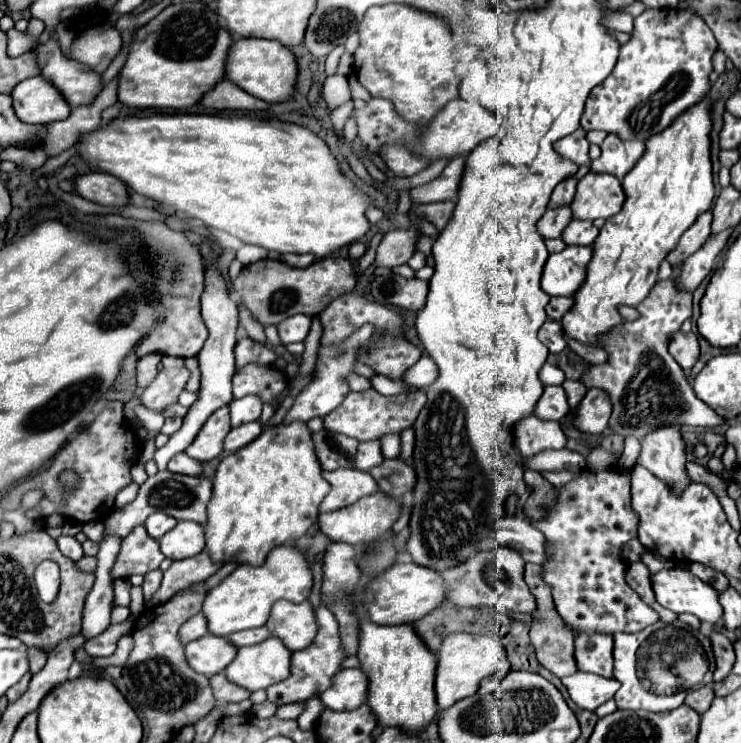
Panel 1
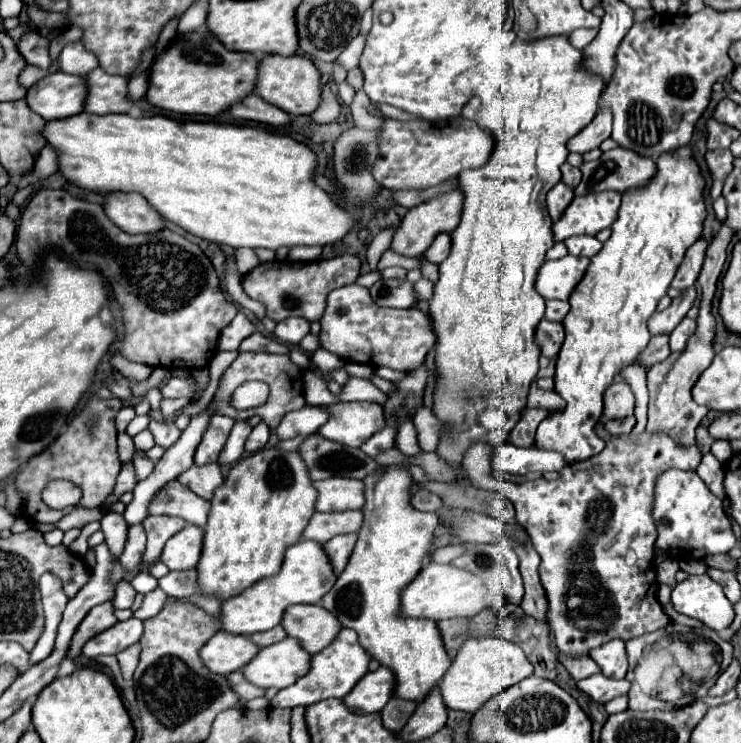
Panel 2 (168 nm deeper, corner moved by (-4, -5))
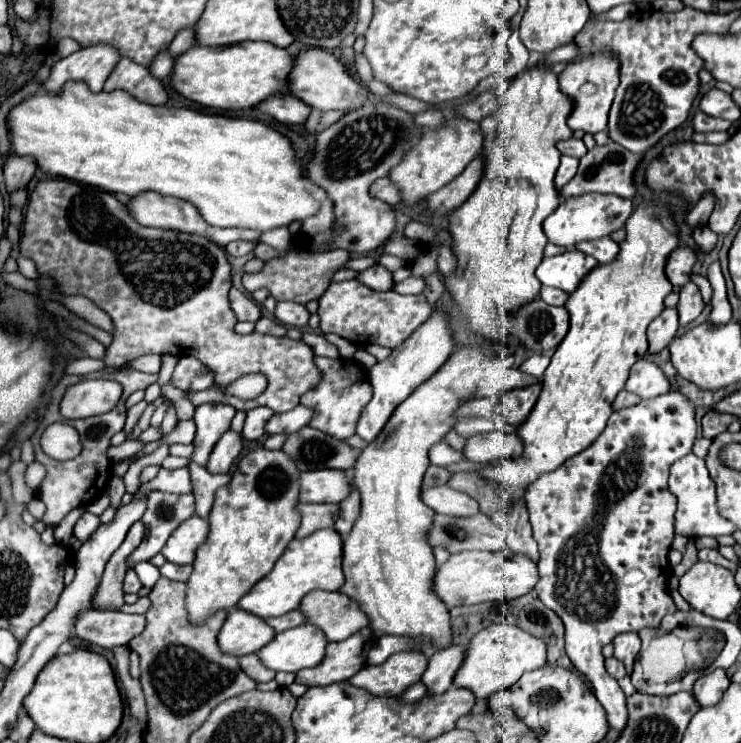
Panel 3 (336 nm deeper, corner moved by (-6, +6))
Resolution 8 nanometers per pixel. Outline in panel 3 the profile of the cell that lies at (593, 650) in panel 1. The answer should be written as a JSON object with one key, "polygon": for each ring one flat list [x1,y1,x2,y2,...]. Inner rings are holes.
{"polygon":[[625,632,613,640,613,648,615,648,615,658,621,660,625,664,625,670,631,674,633,662,639,654,639,648,641,648,639,636,635,632]]}

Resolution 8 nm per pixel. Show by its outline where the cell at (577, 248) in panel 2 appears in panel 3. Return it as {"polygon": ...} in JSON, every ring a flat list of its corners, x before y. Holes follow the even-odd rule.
{"polygon":[[605,236,605,240,585,240,585,242,577,244,575,248,585,254,591,254,599,262,611,262,619,252,617,242,613,242,609,236]]}

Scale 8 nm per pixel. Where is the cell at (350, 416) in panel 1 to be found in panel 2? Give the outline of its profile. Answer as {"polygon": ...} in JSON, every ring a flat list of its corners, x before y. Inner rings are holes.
{"polygon":[[369,401,325,405,329,411,327,423,319,429,325,439,339,441,347,447,361,447,379,427,383,427,383,409]]}

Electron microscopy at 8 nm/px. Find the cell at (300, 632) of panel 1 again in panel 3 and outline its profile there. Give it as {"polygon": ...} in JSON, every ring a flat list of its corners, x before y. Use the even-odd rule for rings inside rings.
{"polygon":[[313,590,301,600,299,610,307,616,309,624,323,630,329,642,341,642,369,624,359,606,339,592]]}

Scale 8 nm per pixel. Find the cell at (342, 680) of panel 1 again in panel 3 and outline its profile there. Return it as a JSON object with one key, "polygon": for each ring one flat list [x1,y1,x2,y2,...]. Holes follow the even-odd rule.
{"polygon":[[405,650,389,656,379,666,365,666,349,682,359,686,373,696,399,696,411,684,421,680,421,674,427,668,427,658,423,652]]}

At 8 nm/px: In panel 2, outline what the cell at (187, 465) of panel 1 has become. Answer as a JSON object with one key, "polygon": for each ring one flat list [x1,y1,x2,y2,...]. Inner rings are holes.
{"polygon":[[209,463,207,467,191,467,187,469,183,475,177,477,185,487,189,487,195,495,203,497,203,499,211,499,213,497,213,491,217,487,223,485,223,475,221,475,221,469,217,463]]}

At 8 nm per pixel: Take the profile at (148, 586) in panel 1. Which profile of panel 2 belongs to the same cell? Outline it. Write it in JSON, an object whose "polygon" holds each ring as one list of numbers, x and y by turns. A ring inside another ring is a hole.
{"polygon":[[157,587,157,589,153,589,151,593,145,595,145,601,143,601,141,609,137,609,133,615,135,615,137,619,141,619,141,621,143,621,143,619,149,619,149,617,153,617,153,615,157,615,157,613,161,611,165,599,167,599,167,595]]}

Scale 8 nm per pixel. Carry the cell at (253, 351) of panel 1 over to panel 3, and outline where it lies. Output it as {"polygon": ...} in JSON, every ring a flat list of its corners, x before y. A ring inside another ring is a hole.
{"polygon":[[263,316,263,318,259,318,257,324,255,324,255,332,259,332,259,334,271,334,271,336,285,336,287,328,285,328,283,324,275,322,273,318]]}

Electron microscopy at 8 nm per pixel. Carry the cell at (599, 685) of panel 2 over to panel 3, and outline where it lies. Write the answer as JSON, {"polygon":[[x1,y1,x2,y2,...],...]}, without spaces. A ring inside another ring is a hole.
{"polygon":[[607,658,605,660,605,670,609,672,609,676,613,676,613,678,623,678,627,672,625,672,625,668,623,668,623,664,617,660,617,658]]}

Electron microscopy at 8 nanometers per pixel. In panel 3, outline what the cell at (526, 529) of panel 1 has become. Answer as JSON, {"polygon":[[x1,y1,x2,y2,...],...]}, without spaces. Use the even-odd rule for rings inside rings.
{"polygon":[[445,484,423,490,421,500,433,508,437,514,445,516,475,516,479,514,479,504,471,496,457,492]]}

